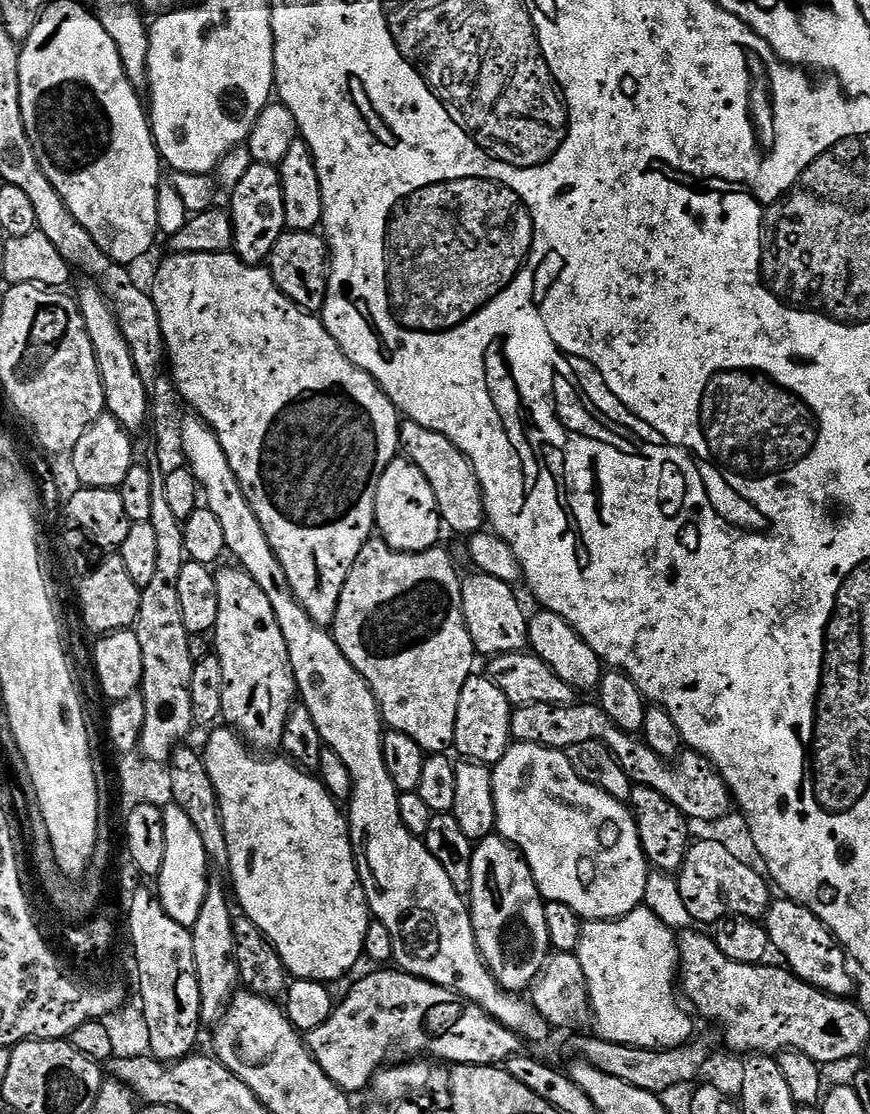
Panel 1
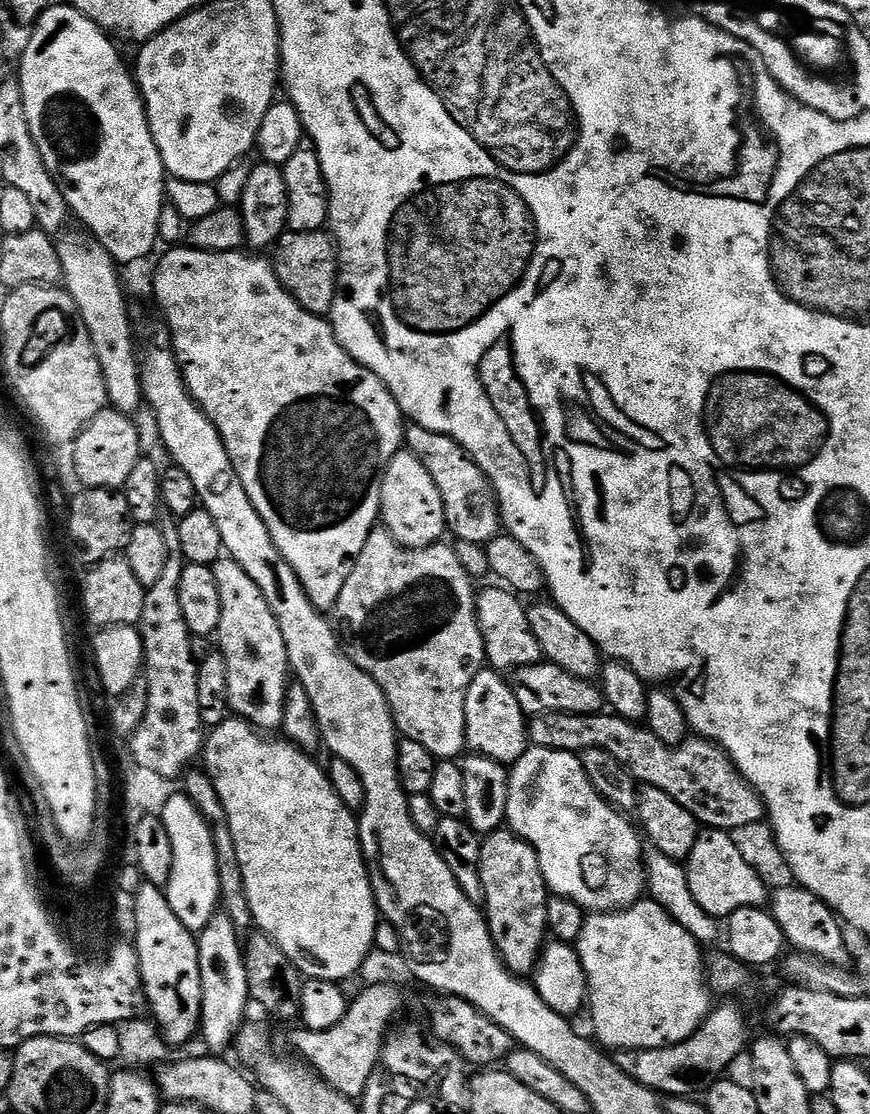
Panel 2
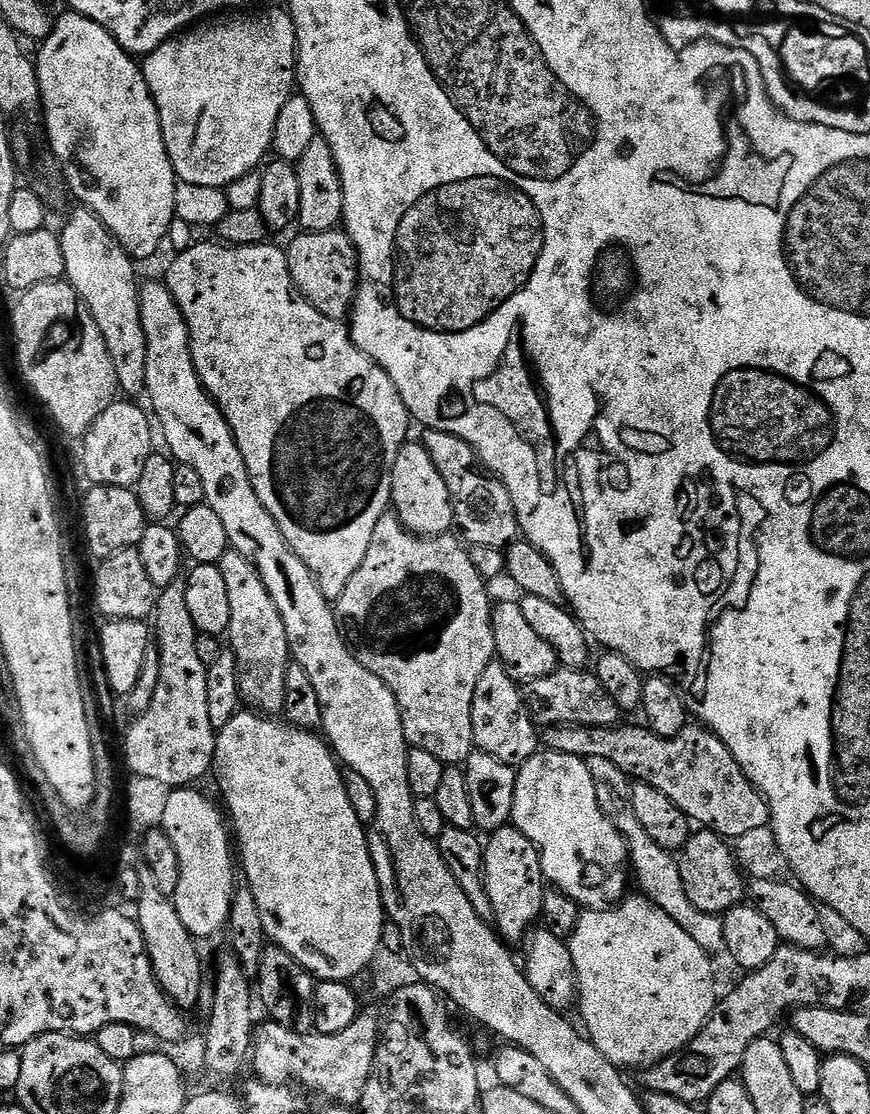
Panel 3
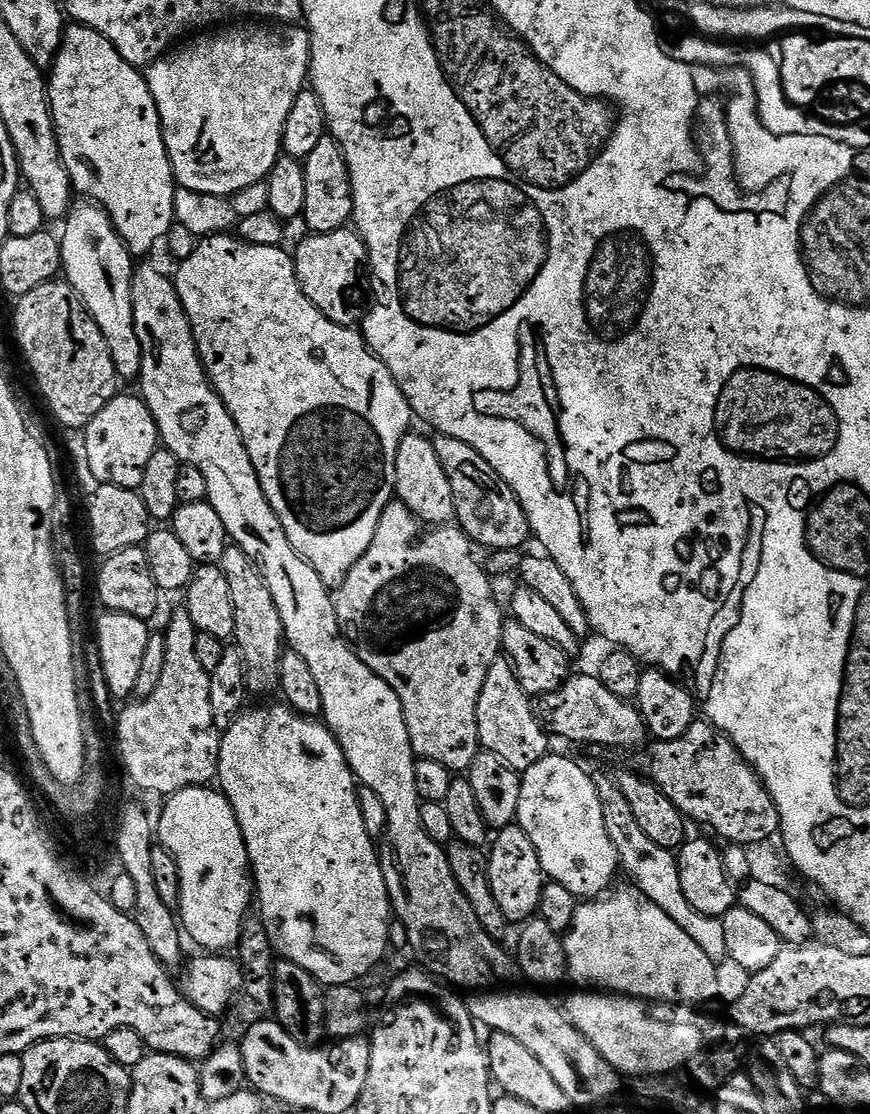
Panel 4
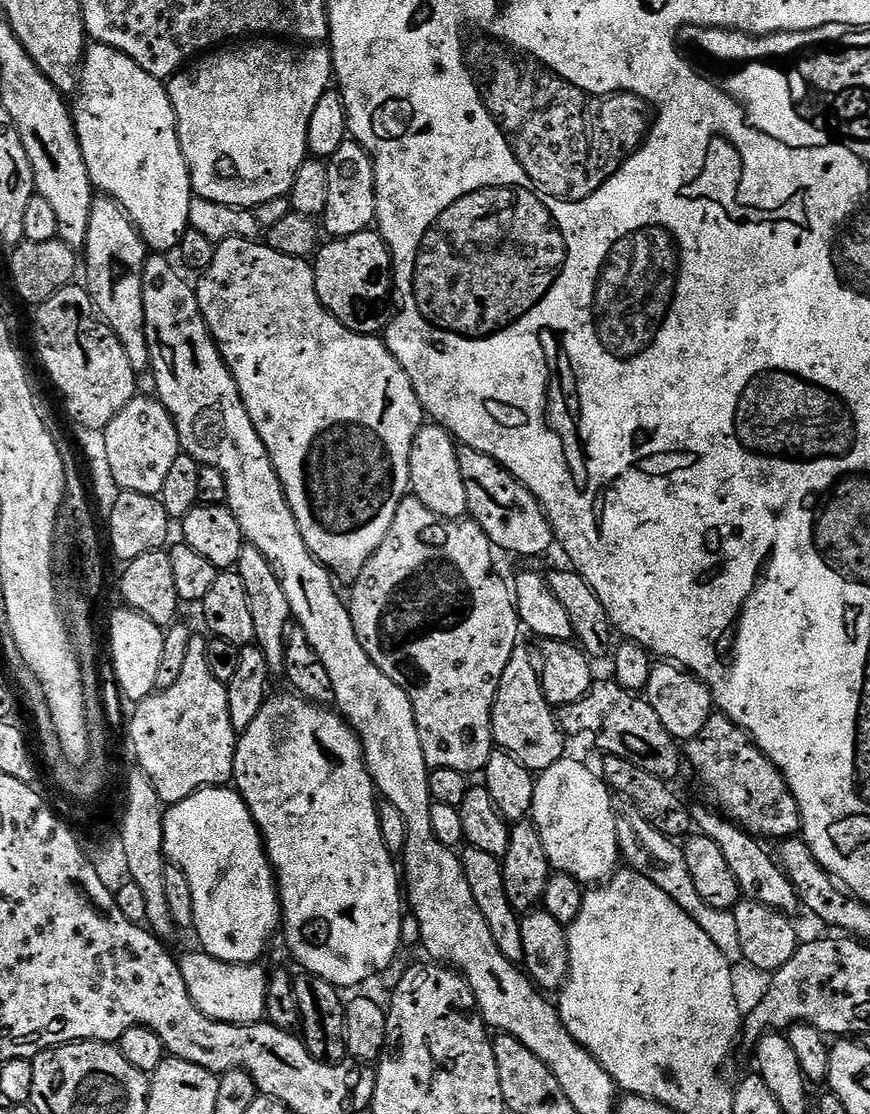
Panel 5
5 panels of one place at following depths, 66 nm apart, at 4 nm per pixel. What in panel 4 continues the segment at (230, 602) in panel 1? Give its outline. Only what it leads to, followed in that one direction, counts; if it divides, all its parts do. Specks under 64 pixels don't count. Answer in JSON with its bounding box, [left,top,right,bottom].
[219,548,286,693]

